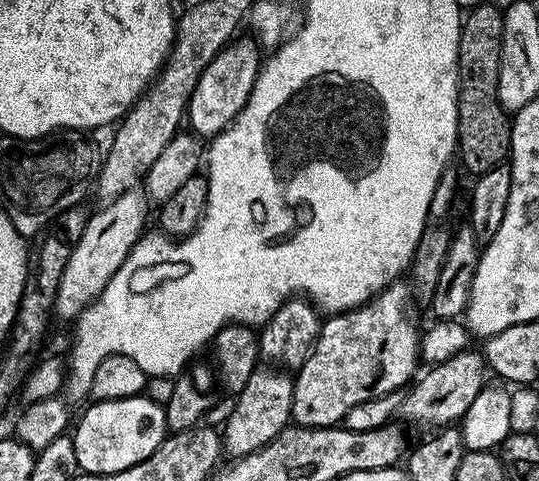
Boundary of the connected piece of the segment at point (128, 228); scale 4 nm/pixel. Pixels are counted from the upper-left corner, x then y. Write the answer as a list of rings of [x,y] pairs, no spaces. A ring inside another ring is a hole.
[[[133,188],[105,203],[99,214],[91,213],[87,217],[82,234],[77,235],[78,243],[75,241],[71,245],[68,262],[60,278],[53,309],[57,317],[77,319],[84,308],[102,297],[108,280],[116,276],[120,264],[124,264],[124,260],[147,229],[146,206],[148,207],[148,199],[145,193],[141,189]]]

